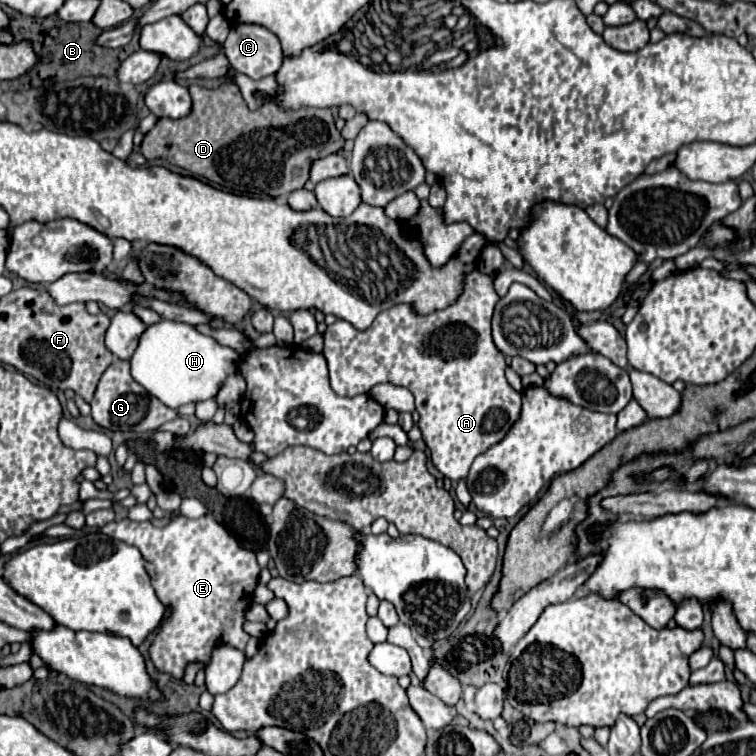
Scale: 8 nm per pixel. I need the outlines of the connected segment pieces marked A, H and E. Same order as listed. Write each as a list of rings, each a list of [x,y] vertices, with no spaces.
[[[476,269],[464,275],[462,293],[446,309],[420,315],[412,305],[398,303],[382,311],[364,331],[344,319],[338,319],[334,325],[328,325],[324,333],[324,357],[330,369],[332,389],[344,397],[368,393],[378,383],[394,383],[410,389],[416,399],[416,411],[420,413],[418,427],[430,449],[432,463],[446,477],[464,479],[472,461],[492,445],[500,443],[522,413],[522,393],[506,381],[506,359],[492,339],[492,313],[498,299],[492,277]]]
[[[162,319],[148,325],[140,335],[138,347],[130,359],[132,377],[164,405],[178,409],[186,403],[200,403],[214,399],[224,385],[226,377],[238,369],[240,355],[230,347],[220,345],[216,339],[202,335],[188,323]]]
[[[210,513],[198,519],[178,515],[166,527],[154,527],[150,521],[138,523],[130,519],[112,521],[102,529],[83,527],[75,530],[63,523],[46,529],[44,536],[75,537],[87,532],[104,533],[128,545],[136,545],[148,561],[158,597],[166,607],[172,607],[172,617],[164,619],[162,631],[150,647],[152,661],[160,671],[182,677],[188,661],[208,663],[210,651],[216,643],[226,641],[238,649],[246,647],[248,635],[242,631],[242,623],[252,601],[252,591],[256,589],[260,565],[254,551],[244,549]]]

